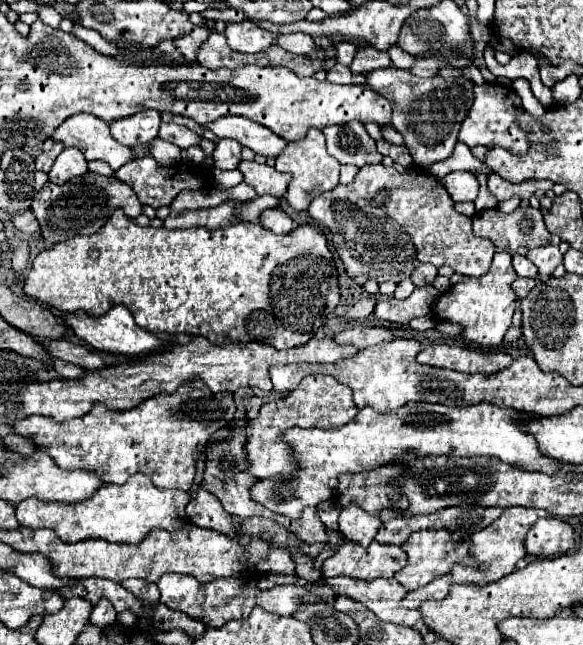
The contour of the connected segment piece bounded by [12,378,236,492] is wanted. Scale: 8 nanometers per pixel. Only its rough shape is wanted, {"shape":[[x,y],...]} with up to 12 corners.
{"shape":[[192,378],[126,412],[28,416],[62,470],[186,492],[234,392]]}

